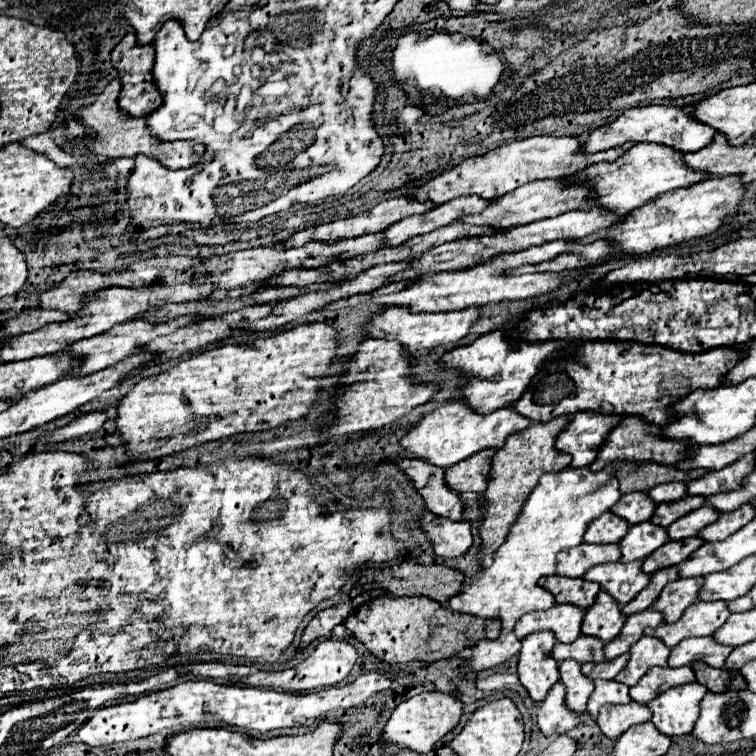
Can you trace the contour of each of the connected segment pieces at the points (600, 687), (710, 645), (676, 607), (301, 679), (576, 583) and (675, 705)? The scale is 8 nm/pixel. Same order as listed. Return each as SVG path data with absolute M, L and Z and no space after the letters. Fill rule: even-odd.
M597 680L595 690L587 702L587 710L591 718L597 720L597 712L603 704L625 704L629 700L629 686L617 684L617 680Z
M709 636L709 638L685 638L671 650L669 666L671 668L689 666L689 664L701 660L713 668L723 668L731 650L733 650L731 646L717 644L713 640L713 636Z
M679 578L675 582L669 582L659 600L655 600L653 608L663 612L663 622L677 622L677 618L685 612L687 606L691 606L697 600L697 592L703 586L703 578Z
M329 638L329 640L319 642L313 654L305 658L301 664L283 672L263 672L253 666L233 666L233 664L223 664L223 662L193 664L189 666L189 670L199 678L223 678L223 680L239 682L239 686L257 686L257 688L267 686L267 688L283 688L285 692L305 692L305 690L321 690L321 688L339 684L353 670L355 660L357 660L357 650L349 642L339 642L339 640Z
M557 574L541 578L539 586L549 590L557 604L573 604L581 610L587 610L599 592L597 582L585 582L583 578L563 578Z
M697 682L675 686L661 692L647 704L649 710L653 712L651 722L661 734L669 738L689 734L695 726L699 714L699 702L705 694L707 688Z

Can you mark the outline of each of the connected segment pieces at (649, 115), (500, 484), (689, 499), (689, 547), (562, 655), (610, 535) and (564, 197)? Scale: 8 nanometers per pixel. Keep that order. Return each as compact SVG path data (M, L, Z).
M641 106L641 108L631 108L625 110L615 122L601 126L585 136L585 142L581 146L583 152L593 154L601 150L609 150L615 146L623 146L625 142L653 142L653 144L663 144L669 148L675 148L677 152L697 152L705 148L715 136L715 130L697 122L693 116L689 116L687 110L675 108L675 106Z
M559 416L559 418L555 418L547 424L533 422L523 432L509 436L505 446L499 448L497 454L493 456L487 490L479 498L479 502L485 508L483 524L479 524L479 534L483 538L483 546L481 546L483 556L493 554L505 542L513 520L517 518L517 514L519 514L521 506L525 504L529 492L537 486L539 476L543 476L545 472L559 472L561 468L569 468L571 456L561 454L555 448L555 438L567 426L567 422L569 422L569 416Z
M685 496L677 502L665 502L665 504L657 504L655 512L653 512L653 518L651 522L657 524L657 526L663 526L667 528L669 524L673 524L677 518L701 508L705 502L703 496Z
M699 536L685 538L685 540L675 540L675 542L667 540L661 548L657 548L657 552L653 552L651 556L647 556L643 560L641 570L645 570L647 574L653 574L659 568L677 566L681 560L685 560L687 556L691 556L691 552L695 552L703 544L705 544L705 540L701 540Z
M579 636L575 642L571 644L555 644L553 654L551 654L557 662L573 658L579 664L585 662L603 662L603 640L597 640L593 636Z
M607 512L599 518L595 518L585 532L585 542L589 544L605 544L605 542L617 542L621 540L629 530L629 524L615 516L613 512Z
M537 180L533 184L519 186L517 190L505 194L505 196L499 196L495 202L491 202L489 208L485 208L479 214L483 216L483 226L497 228L497 230L509 230L515 226L531 224L535 220L565 214L569 210L583 210L583 208L589 208L589 204L591 204L591 200L587 194L587 186L567 184L563 180Z

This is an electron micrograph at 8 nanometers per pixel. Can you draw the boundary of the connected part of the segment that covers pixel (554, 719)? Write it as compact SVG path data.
M557 682L549 692L543 702L543 706L537 706L537 726L545 736L559 736L569 730L573 730L579 722L587 720L589 714L579 716L571 712L565 706L565 686Z

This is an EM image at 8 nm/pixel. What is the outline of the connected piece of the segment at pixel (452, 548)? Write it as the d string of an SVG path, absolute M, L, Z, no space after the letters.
M423 512L419 516L419 524L421 524L421 530L427 534L437 556L457 558L457 556L463 556L473 544L471 524L467 520L453 522L453 520L435 516L431 512Z

